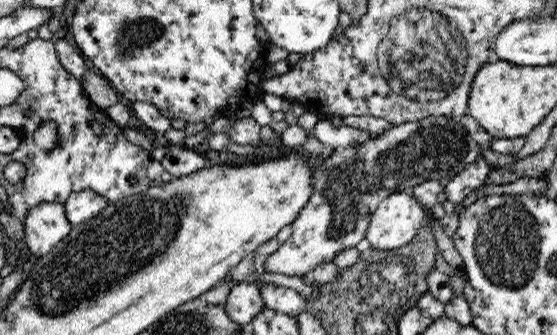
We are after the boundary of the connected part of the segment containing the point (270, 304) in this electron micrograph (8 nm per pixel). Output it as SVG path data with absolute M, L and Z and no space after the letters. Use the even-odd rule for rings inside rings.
M271 283L260 284L261 297L267 309L290 315L307 311L306 299L292 288L285 288Z

